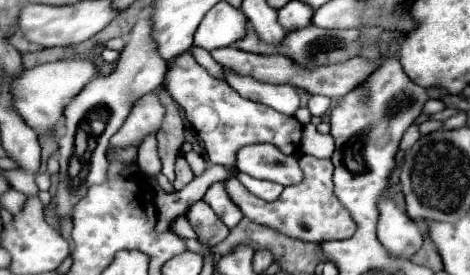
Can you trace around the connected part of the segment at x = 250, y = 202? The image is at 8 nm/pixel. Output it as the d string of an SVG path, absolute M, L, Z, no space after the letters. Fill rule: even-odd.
M302 156L300 168L304 172L304 182L300 182L296 186L288 186L276 202L264 202L260 198L254 198L254 194L250 194L248 190L244 190L244 186L240 186L238 178L228 178L224 182L226 192L246 218L250 218L256 224L270 226L286 236L300 238L306 242L352 238L352 234L356 232L356 224L352 222L352 216L348 214L348 210L334 196L334 182L332 182L334 166L332 166L332 162L312 158L312 156Z

